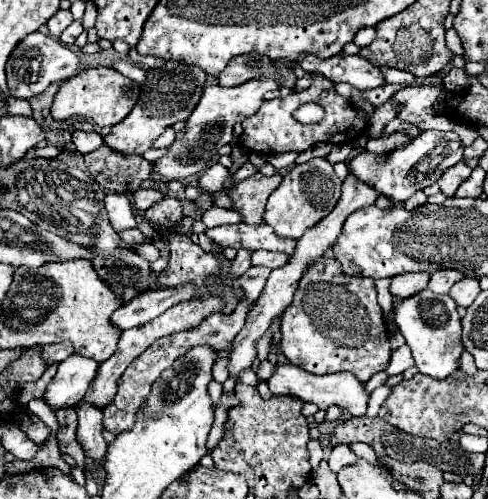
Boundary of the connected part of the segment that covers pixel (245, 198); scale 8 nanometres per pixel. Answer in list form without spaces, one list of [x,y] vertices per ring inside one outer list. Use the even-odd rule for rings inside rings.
[[[255,173],[249,179],[241,181],[239,187],[235,187],[235,191],[231,191],[229,197],[235,201],[233,209],[243,215],[243,223],[249,225],[263,223],[267,197],[275,191],[275,187],[279,187],[281,179],[283,179],[281,175],[265,177],[261,173]]]

